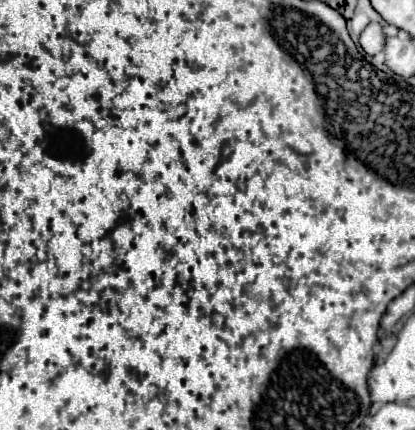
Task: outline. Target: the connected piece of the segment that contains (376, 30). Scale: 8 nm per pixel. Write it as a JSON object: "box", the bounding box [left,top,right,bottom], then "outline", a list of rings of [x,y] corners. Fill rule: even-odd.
{"box":[360,23,386,55],"outline":[[[370,23],[360,35],[360,45],[368,55],[380,53],[384,49],[384,45],[386,45],[386,37],[382,33],[382,25],[380,23]]]}

